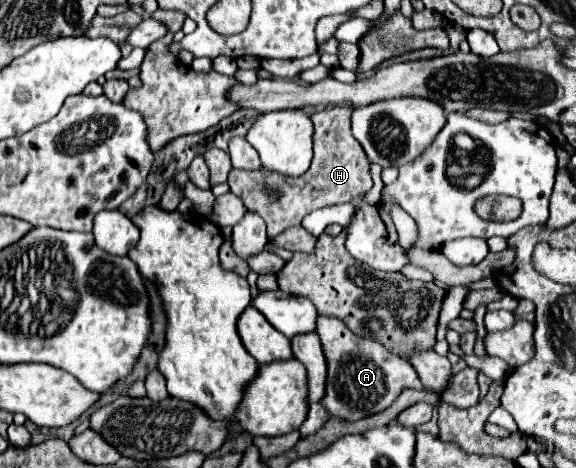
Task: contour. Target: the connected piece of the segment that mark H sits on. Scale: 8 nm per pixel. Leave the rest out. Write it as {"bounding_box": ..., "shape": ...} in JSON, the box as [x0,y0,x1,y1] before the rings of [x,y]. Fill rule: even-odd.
{"bounding_box":[227,106,373,238],"shape":[[[335,106],[335,108],[319,110],[311,116],[315,126],[315,134],[313,134],[315,154],[313,154],[311,168],[299,178],[281,176],[265,168],[253,172],[245,172],[245,170],[229,172],[227,184],[231,192],[239,196],[251,212],[263,216],[269,238],[281,234],[291,226],[299,226],[309,212],[325,206],[347,204],[359,198],[361,194],[365,194],[373,186],[365,150],[361,148],[359,140],[351,136],[351,112],[353,108],[349,106]]]}

